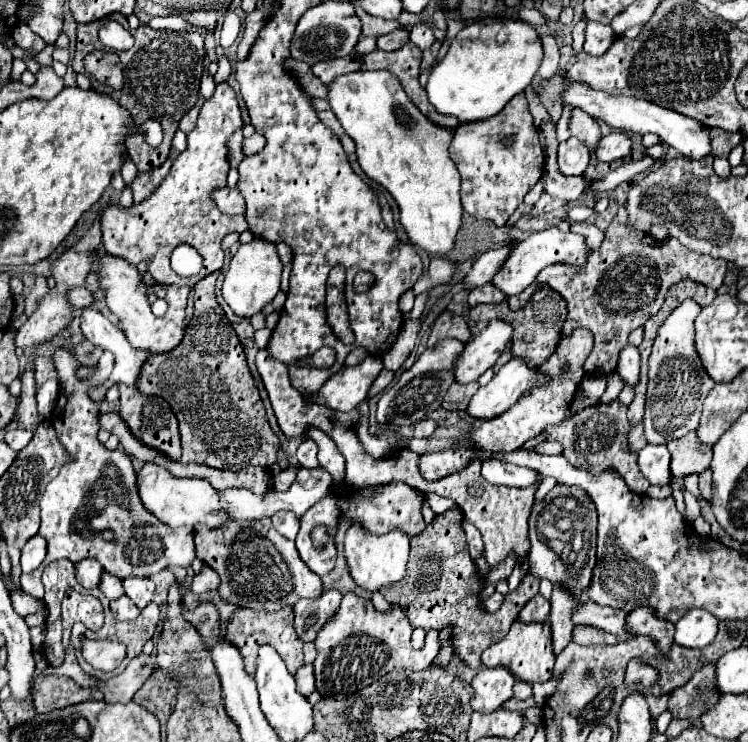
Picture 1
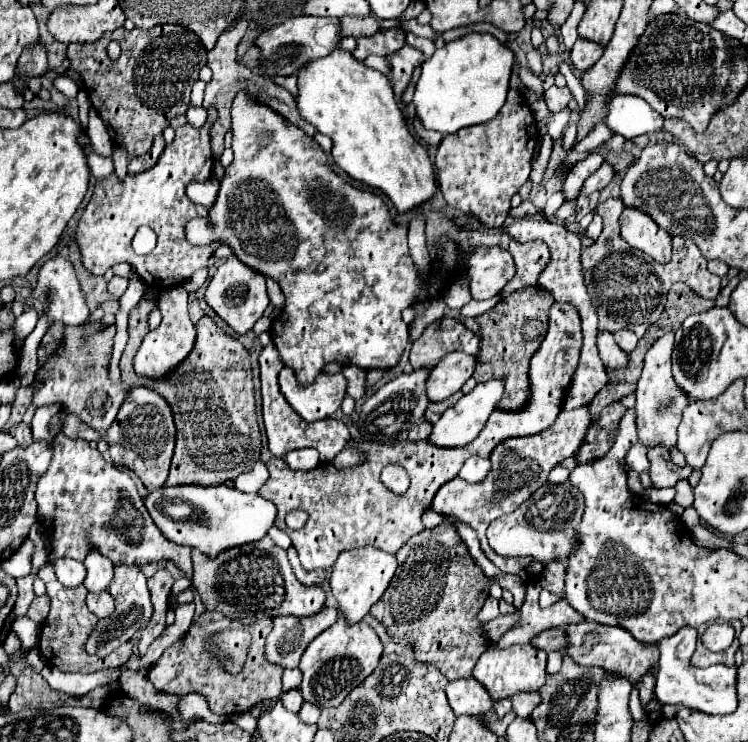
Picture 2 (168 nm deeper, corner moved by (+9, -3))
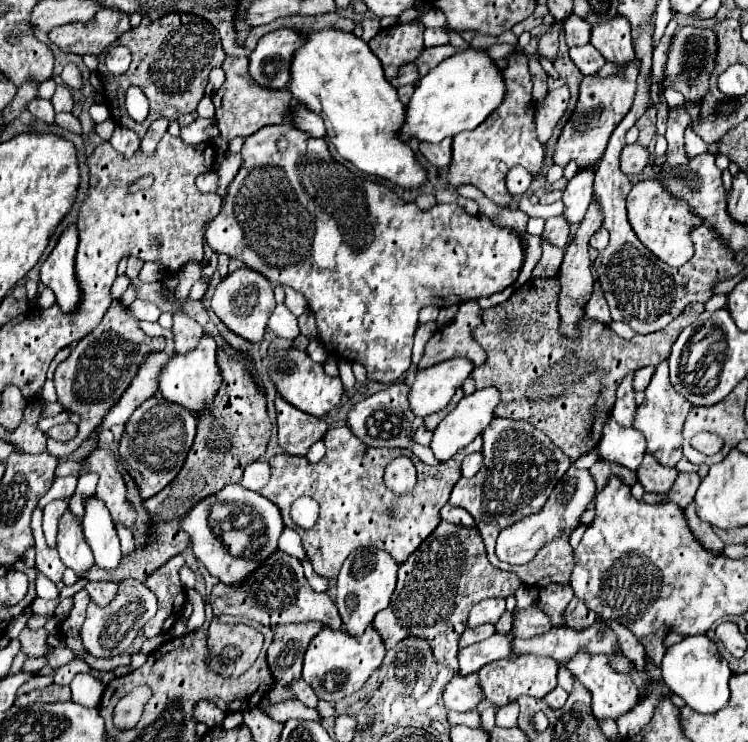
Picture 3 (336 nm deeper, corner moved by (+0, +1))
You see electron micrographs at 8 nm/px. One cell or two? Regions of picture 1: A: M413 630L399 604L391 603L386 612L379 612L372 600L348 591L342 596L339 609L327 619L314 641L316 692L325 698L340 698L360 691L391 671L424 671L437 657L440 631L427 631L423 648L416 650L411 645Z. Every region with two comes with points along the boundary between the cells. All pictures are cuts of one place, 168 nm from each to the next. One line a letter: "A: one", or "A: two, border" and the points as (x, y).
A: one

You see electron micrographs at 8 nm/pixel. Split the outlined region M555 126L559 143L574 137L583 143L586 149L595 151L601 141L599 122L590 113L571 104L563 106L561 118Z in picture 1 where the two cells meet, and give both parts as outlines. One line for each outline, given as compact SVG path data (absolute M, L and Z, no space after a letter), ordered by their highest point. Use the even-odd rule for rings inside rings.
M566 104L565 106L563 106L561 118L559 119L559 122L555 125L555 133L559 143L568 140L568 138L571 137L568 126L574 107L575 106L571 106L571 104Z
M574 107L572 111L568 126L571 137L577 138L589 151L595 151L601 141L599 122L579 107Z

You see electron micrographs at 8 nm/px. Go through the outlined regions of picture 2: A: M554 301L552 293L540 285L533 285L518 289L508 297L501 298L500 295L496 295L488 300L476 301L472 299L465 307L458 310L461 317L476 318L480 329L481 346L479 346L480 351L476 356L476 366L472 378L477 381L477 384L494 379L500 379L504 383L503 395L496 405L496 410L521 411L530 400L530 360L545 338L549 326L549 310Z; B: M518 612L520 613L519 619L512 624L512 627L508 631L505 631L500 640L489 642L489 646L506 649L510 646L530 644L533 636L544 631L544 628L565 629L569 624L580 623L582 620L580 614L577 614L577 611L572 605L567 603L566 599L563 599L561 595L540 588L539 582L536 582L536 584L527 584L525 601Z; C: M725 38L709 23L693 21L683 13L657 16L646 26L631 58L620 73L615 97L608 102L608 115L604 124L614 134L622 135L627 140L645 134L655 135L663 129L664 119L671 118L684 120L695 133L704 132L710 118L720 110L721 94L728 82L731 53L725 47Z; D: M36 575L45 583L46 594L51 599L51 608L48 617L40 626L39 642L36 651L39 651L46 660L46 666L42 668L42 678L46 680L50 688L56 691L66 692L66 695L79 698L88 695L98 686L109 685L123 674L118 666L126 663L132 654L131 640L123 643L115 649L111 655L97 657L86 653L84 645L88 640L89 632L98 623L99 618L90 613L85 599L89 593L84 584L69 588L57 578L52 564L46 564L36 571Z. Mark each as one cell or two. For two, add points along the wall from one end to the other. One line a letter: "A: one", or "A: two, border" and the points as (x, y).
A: two, border (501, 298), (493, 306), (475, 317)
B: two, border (540, 588), (538, 590), (538, 604), (542, 607), (550, 606), (562, 597)
C: two, border (615, 94), (636, 94), (663, 119)
D: two, border (47, 664), (53, 665), (64, 672), (81, 673), (94, 672), (111, 667), (118, 668)

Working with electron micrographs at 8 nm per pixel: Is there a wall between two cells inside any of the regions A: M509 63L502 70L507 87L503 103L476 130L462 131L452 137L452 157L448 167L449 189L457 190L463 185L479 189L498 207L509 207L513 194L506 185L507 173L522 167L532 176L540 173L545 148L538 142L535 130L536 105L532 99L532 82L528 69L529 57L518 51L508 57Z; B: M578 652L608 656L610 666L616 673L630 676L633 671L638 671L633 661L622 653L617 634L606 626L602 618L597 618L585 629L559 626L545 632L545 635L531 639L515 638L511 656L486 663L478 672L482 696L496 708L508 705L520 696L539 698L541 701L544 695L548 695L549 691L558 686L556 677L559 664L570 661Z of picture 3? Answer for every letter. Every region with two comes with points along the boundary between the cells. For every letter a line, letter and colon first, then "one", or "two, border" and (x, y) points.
A: one
B: two, border (511, 656), (515, 657), (522, 653), (532, 653), (548, 656), (558, 664)

